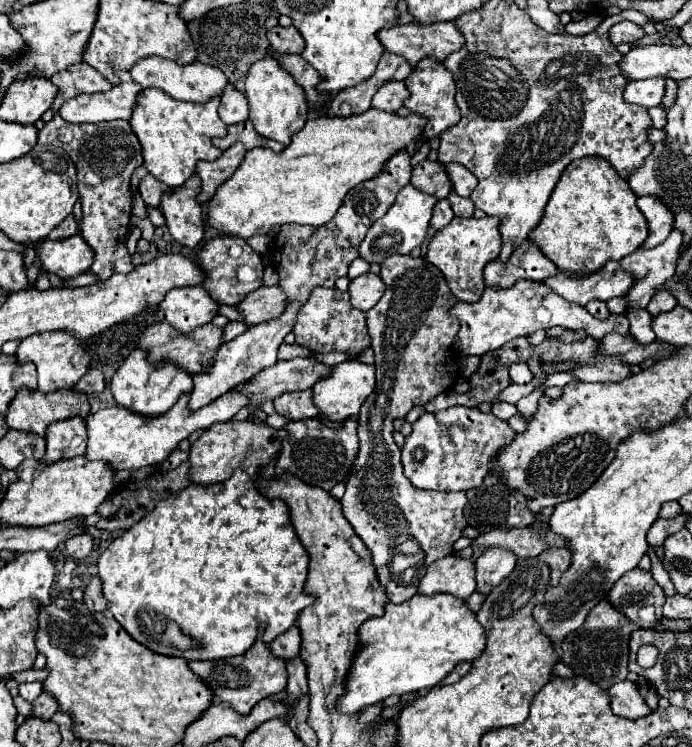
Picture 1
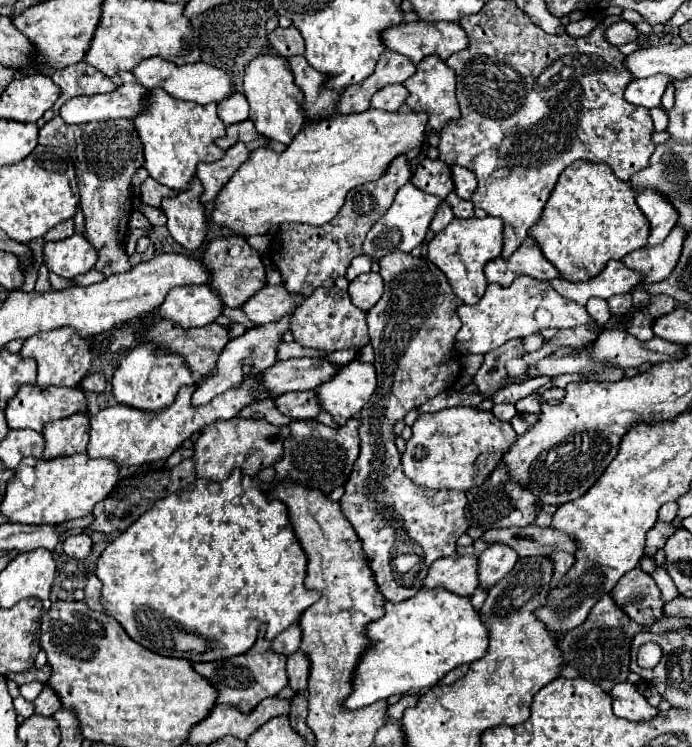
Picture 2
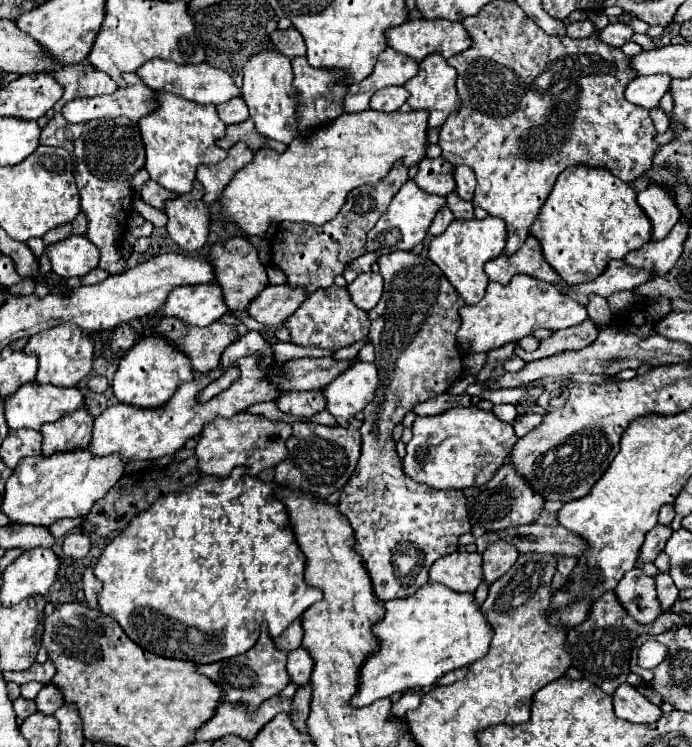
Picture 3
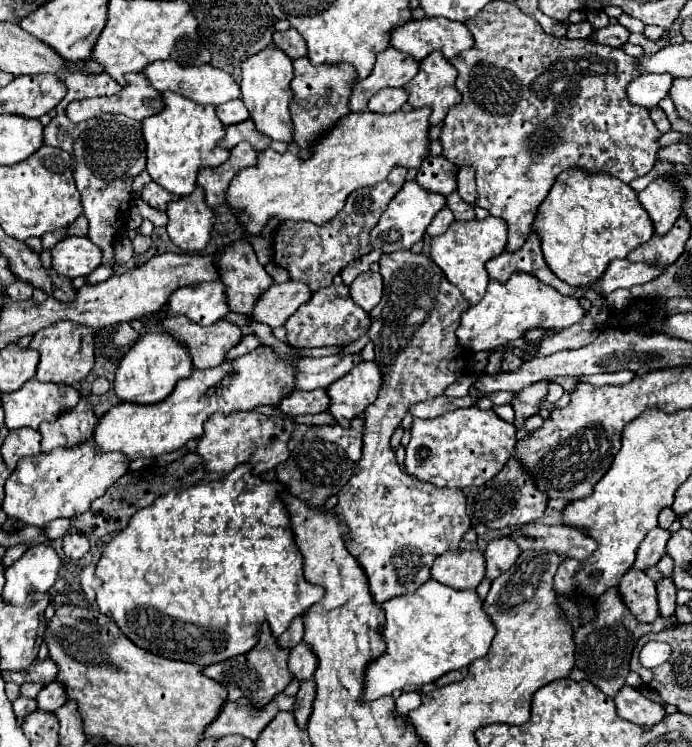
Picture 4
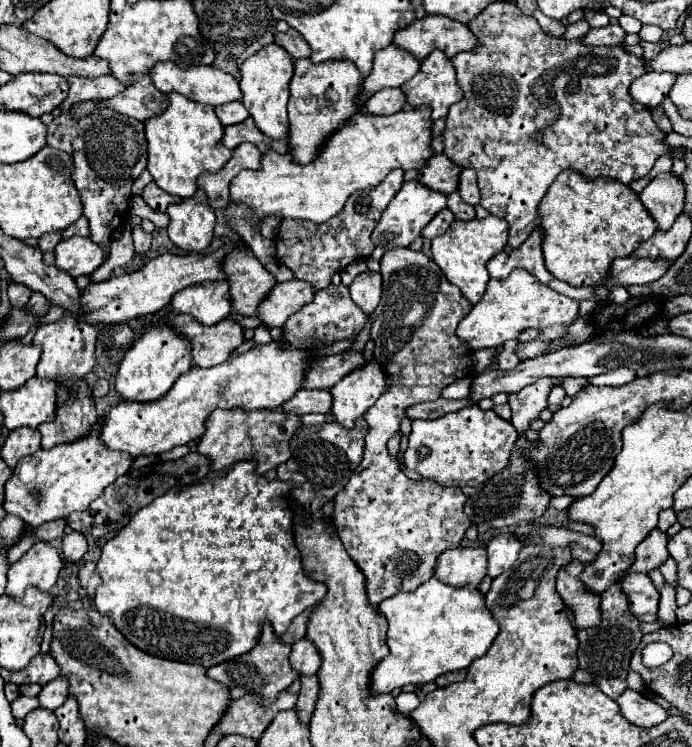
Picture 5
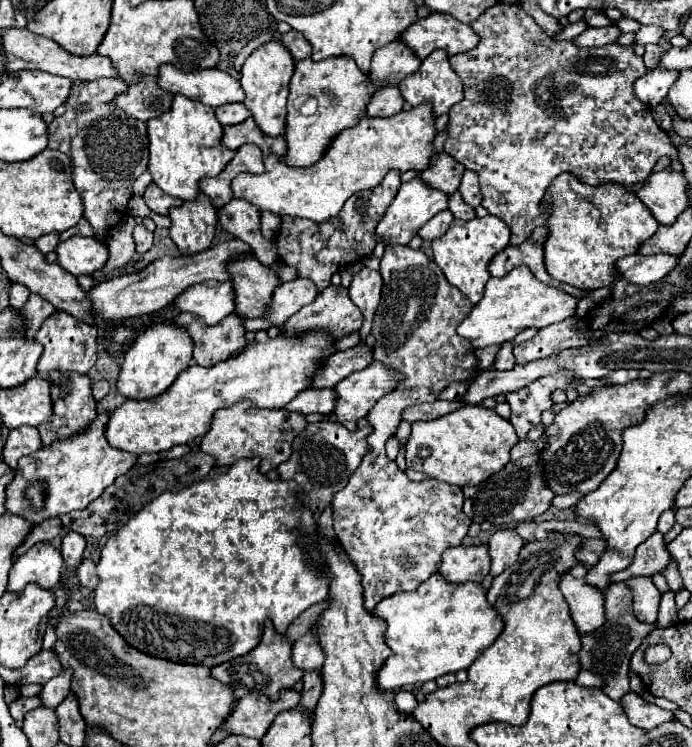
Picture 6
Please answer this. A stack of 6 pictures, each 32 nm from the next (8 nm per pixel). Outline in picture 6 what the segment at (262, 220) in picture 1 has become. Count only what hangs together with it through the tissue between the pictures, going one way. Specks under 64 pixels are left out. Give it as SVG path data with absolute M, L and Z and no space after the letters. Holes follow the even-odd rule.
M428 102L410 110L402 110L390 118L364 116L354 128L340 132L340 136L334 138L332 146L314 166L290 168L282 162L282 158L270 154L264 158L264 174L242 174L236 178L236 182L232 182L232 190L234 196L246 198L258 206L260 212L268 210L278 216L326 222L342 210L344 202L352 194L376 188L390 170L422 172L422 168L428 168L430 160L436 156L434 138L436 118Z

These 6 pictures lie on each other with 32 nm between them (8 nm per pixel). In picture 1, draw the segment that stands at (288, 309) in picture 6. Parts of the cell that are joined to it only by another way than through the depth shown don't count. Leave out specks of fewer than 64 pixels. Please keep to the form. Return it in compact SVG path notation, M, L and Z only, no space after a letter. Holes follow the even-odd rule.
M262 286L256 292L248 294L244 302L240 302L238 310L246 318L246 324L252 326L274 320L276 314L284 312L284 304L286 296L284 292L280 292L280 286Z

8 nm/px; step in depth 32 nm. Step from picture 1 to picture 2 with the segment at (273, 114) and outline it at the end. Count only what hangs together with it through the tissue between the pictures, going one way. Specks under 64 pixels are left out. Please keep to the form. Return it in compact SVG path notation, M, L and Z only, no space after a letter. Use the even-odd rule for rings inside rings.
M264 54L256 56L248 68L244 68L244 96L250 104L250 120L254 122L256 130L276 142L290 144L292 138L304 126L304 112L302 112L302 92L294 84L292 70L288 68L288 60L278 54Z

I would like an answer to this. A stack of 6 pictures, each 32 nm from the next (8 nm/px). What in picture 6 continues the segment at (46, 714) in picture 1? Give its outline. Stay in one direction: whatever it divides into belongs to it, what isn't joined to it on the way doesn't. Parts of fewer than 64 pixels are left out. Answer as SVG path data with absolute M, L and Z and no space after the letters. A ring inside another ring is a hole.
M64 670L54 676L52 680L48 680L48 684L44 684L42 692L40 692L40 698L44 702L44 706L48 708L56 708L70 692L70 680L72 680L72 670Z

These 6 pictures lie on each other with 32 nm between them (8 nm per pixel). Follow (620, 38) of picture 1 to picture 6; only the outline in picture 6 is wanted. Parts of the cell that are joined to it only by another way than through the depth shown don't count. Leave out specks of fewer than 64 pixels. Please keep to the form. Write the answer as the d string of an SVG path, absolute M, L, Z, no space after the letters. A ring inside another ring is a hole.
M610 24L604 28L592 28L588 26L586 32L582 32L580 36L576 36L572 42L580 48L592 48L592 46L606 46L606 44L614 44L616 38L620 36L620 30Z

